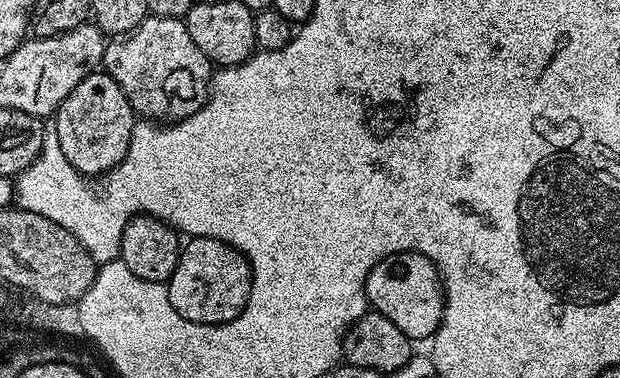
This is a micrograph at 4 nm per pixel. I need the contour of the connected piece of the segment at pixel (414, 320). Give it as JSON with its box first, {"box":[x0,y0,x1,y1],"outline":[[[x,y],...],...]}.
{"box":[365,250,445,340],"outline":[[[410,250],[387,256],[371,268],[365,281],[365,297],[376,313],[387,316],[410,340],[432,339],[445,316],[445,288],[437,266],[427,256]]]}

